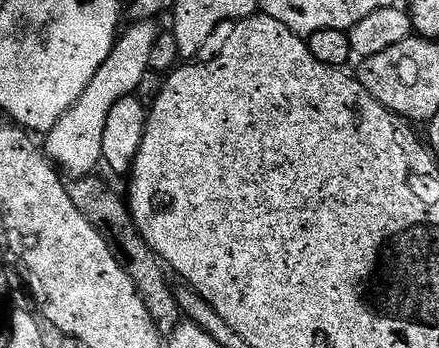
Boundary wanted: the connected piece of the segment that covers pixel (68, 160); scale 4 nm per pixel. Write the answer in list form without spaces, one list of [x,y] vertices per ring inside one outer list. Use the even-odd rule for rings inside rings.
[[[137,20],[131,25],[133,26],[127,31],[122,31],[105,64],[97,68],[97,72],[89,80],[85,92],[81,92],[69,112],[65,112],[65,116],[61,116],[61,120],[57,120],[57,124],[53,124],[53,128],[45,135],[45,153],[48,159],[64,175],[71,174],[67,176],[72,179],[94,175],[98,171],[95,169],[100,169],[103,160],[101,139],[105,136],[105,120],[109,120],[109,111],[113,109],[113,104],[117,104],[117,100],[132,97],[137,84],[141,84],[141,76],[151,70],[149,56],[161,32],[160,27],[155,27],[156,23],[151,20]]]

